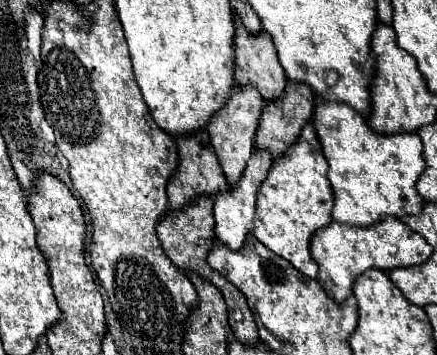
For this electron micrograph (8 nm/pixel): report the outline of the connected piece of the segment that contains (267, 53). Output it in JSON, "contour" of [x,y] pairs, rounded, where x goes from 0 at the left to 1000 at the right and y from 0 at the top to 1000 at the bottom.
{"contour":[[[538,45],[538,152],[542,152],[538,220],[551,248],[584,242],[606,287],[625,287],[652,265],[657,214],[652,214],[652,197],[643,197],[634,141],[620,118],[620,101],[606,90],[597,90],[593,101],[570,101],[565,85],[556,85],[556,68],[547,62],[542,45]]]}

